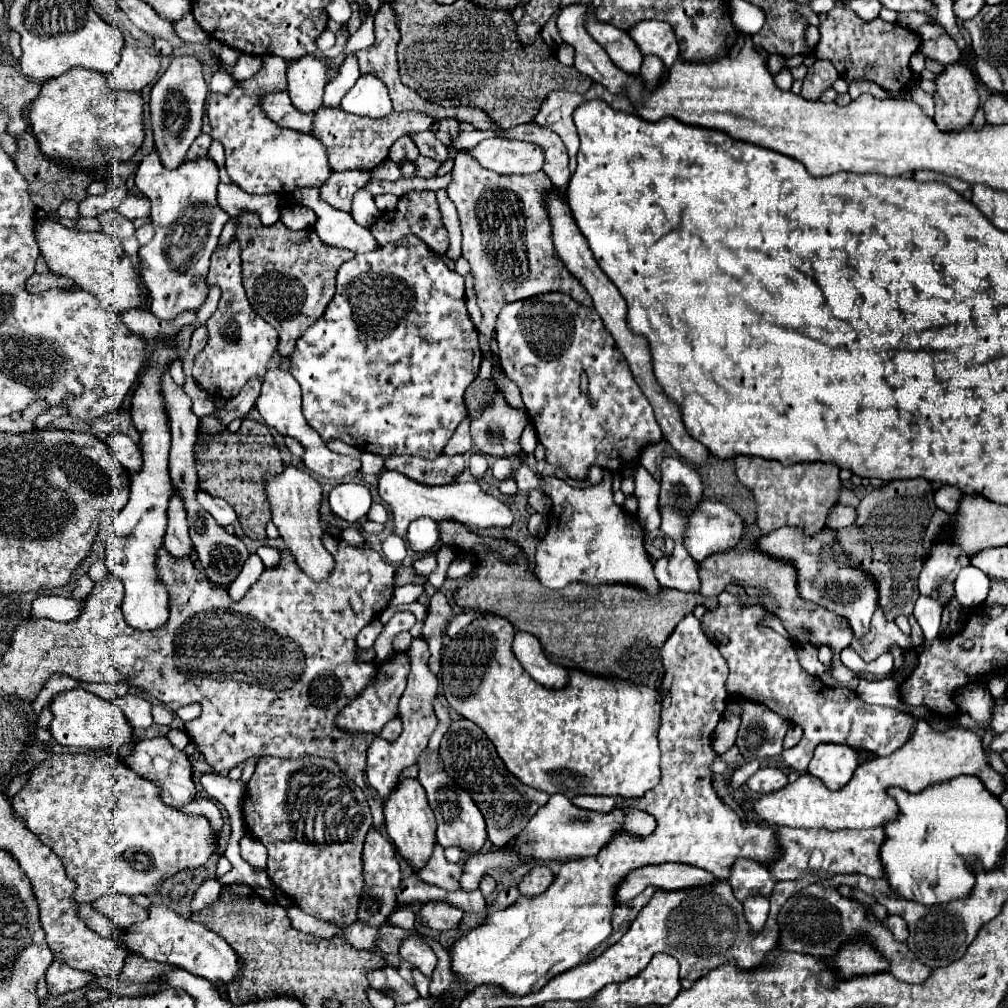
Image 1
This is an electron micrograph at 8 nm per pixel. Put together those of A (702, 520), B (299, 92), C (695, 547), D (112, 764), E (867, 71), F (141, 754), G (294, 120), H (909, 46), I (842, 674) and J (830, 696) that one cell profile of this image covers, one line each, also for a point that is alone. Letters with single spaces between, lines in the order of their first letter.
A C
B
D
E H
F
G
I
J

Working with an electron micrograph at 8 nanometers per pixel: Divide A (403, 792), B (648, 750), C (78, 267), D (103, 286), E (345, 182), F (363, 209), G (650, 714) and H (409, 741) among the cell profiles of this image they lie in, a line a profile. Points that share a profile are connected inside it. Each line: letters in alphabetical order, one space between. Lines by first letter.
A
B G
C D
E
F
H

